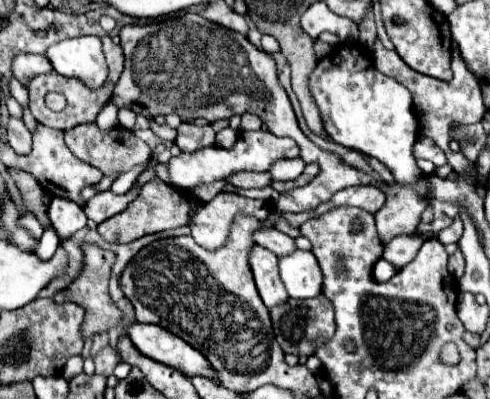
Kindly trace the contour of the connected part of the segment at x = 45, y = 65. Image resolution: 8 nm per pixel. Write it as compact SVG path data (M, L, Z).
M19 53L11 59L11 71L23 85L27 85L27 79L31 79L31 75L41 75L41 73L53 71L53 67L45 55Z

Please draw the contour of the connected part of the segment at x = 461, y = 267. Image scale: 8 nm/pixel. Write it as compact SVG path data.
M457 249L457 251L449 257L447 269L449 269L449 273L451 273L455 279L459 279L459 277L463 275L463 271L465 271L465 259L463 259L461 249Z

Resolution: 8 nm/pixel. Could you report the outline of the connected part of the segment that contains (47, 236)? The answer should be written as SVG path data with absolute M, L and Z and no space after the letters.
M45 229L45 231L43 231L43 237L39 239L39 245L37 245L37 249L35 249L35 255L37 255L41 261L49 261L49 259L55 255L59 243L61 243L61 241L59 241L59 237L55 235L55 231L53 231L53 229Z

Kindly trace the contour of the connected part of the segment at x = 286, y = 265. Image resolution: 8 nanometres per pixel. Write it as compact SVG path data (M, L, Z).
M295 249L293 253L279 257L279 277L289 297L293 299L309 299L321 295L323 275L311 251Z

